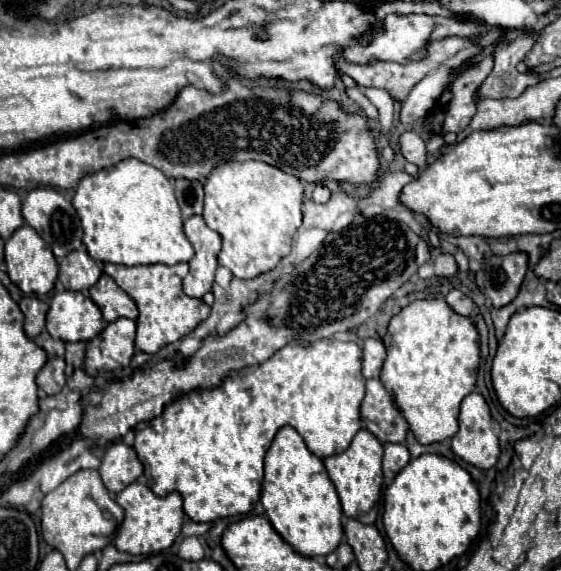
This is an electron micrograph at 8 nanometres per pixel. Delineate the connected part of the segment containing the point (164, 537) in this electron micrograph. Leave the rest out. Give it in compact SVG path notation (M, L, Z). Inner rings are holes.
M130 483L116 495L116 503L124 509L124 521L114 539L118 551L130 555L154 555L166 551L178 537L184 517L182 497L178 493L156 497L144 483Z

